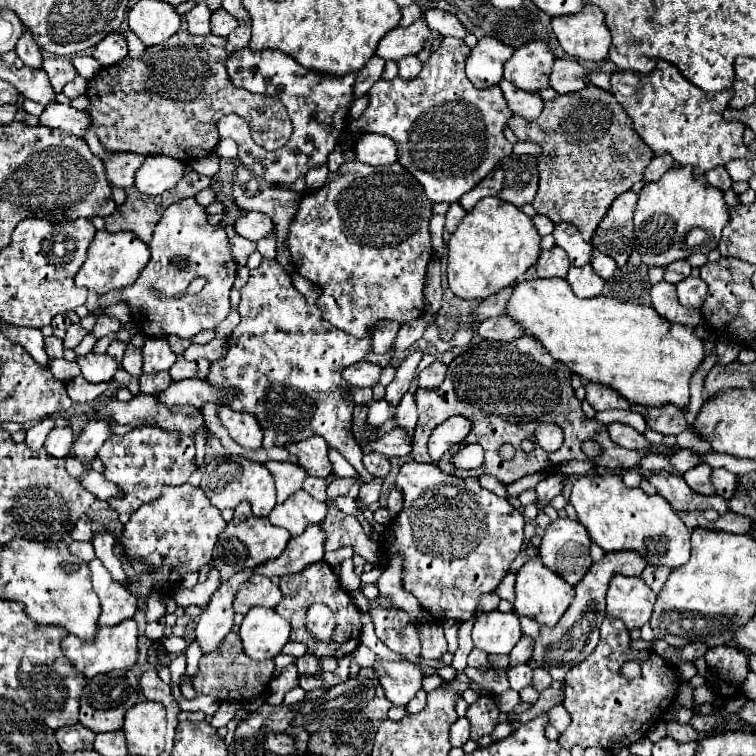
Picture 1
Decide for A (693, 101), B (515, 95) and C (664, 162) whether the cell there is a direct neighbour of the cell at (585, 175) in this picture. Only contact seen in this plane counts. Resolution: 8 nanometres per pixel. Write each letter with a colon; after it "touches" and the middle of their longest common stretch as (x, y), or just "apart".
A: touches (632, 123)
B: touches (530, 118)
C: touches (646, 167)

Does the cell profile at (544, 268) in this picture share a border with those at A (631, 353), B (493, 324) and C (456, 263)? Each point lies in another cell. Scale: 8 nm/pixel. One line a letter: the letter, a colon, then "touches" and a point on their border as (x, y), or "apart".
A: touches (551, 277)
B: apart
C: touches (538, 257)

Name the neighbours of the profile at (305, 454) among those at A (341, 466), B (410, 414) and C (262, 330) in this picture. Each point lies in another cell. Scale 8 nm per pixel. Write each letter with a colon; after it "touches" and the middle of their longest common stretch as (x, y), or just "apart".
A: touches (329, 459)
B: apart
C: touches (310, 437)

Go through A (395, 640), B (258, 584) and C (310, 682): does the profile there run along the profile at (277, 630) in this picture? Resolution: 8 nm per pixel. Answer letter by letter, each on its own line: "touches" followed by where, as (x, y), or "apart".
A: apart
B: touches (261, 606)
C: apart

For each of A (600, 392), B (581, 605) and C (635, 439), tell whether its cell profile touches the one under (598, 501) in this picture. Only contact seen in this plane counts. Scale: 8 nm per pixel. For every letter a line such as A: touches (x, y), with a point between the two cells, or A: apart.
A: apart
B: touches (631, 549)
C: apart

